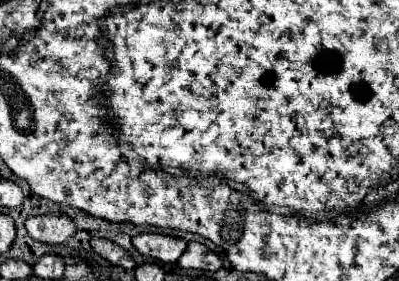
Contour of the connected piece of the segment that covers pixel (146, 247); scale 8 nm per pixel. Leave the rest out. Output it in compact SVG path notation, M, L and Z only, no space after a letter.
M140 233L132 239L132 245L138 253L146 257L152 257L162 263L176 263L188 243L162 233Z

